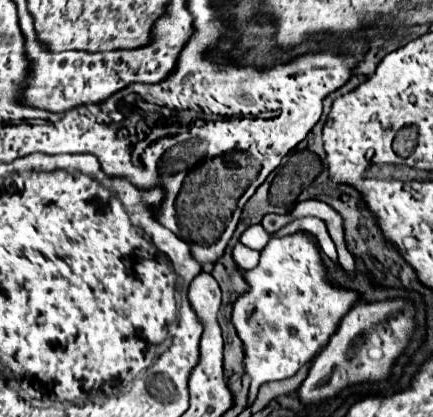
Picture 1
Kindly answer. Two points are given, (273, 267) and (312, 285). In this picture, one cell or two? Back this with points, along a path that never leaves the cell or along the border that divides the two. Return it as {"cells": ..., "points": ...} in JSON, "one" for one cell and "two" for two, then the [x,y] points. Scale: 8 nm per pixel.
{"cells":"one","points":[[294,276]]}

